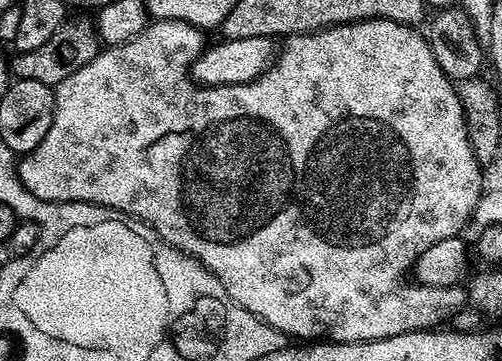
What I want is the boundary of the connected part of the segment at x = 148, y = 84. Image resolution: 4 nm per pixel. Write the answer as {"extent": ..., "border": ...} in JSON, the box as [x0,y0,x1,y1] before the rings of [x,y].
{"extent":[17,20,485,344],"border":[[[155,20],[148,23],[147,29],[141,34],[137,34],[137,38],[133,38],[124,44],[113,44],[104,47],[93,59],[85,62],[85,66],[81,66],[81,70],[75,71],[74,74],[69,74],[69,78],[65,78],[60,84],[54,85],[55,109],[53,110],[53,126],[49,126],[49,134],[45,134],[45,138],[41,138],[39,145],[33,151],[26,153],[18,161],[17,171],[19,177],[25,186],[25,190],[29,190],[29,194],[33,194],[42,200],[52,200],[58,204],[64,204],[65,202],[100,204],[106,208],[123,212],[127,216],[133,216],[136,220],[142,220],[170,248],[176,248],[177,251],[183,252],[186,256],[192,256],[200,264],[204,264],[219,279],[221,286],[225,286],[229,298],[233,298],[235,304],[240,304],[242,308],[249,310],[269,326],[281,330],[288,338],[295,339],[296,336],[299,339],[296,341],[315,342],[320,338],[326,338],[332,344],[361,344],[368,340],[388,340],[391,336],[405,334],[406,332],[434,329],[436,326],[442,325],[439,324],[442,320],[448,319],[447,321],[450,321],[458,316],[460,312],[464,311],[465,305],[469,300],[468,293],[459,286],[454,288],[434,288],[433,286],[425,286],[424,284],[416,284],[414,282],[406,284],[403,279],[406,276],[408,279],[409,273],[414,269],[417,258],[421,258],[421,254],[425,254],[425,250],[429,250],[429,246],[433,246],[433,242],[441,242],[441,238],[457,236],[464,231],[462,229],[463,223],[466,220],[470,221],[474,217],[475,207],[484,194],[485,185],[483,185],[484,169],[481,167],[477,157],[475,157],[475,151],[469,142],[469,134],[465,126],[465,114],[461,110],[461,102],[459,101],[456,85],[443,73],[441,66],[437,66],[437,58],[433,54],[428,37],[424,33],[422,36],[418,32],[419,30],[418,27],[410,24],[402,24],[392,20],[358,20],[352,24],[335,24],[331,28],[323,28],[319,32],[306,32],[300,36],[290,37],[284,43],[287,45],[284,48],[282,45],[278,49],[275,63],[267,71],[261,73],[253,82],[205,88],[197,86],[190,77],[191,63],[202,55],[205,49],[205,42],[203,42],[203,36],[205,36],[204,29],[194,28],[191,24],[177,22],[176,20]]]}

